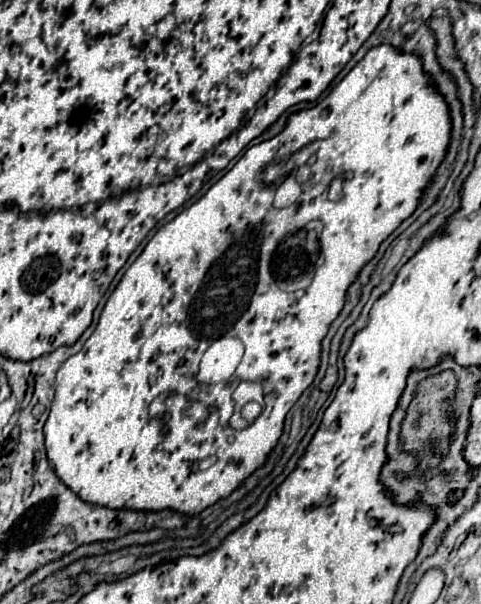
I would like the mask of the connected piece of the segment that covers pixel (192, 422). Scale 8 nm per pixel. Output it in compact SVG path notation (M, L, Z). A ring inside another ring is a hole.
M377 45L375 49L369 49L369 53L347 73L347 77L339 85L333 87L333 91L321 103L317 103L313 109L303 109L299 113L293 113L289 117L287 129L283 133L279 133L271 141L265 141L261 145L255 145L255 147L247 149L247 153L241 157L241 161L237 161L237 165L231 169L231 173L225 179L219 179L199 201L195 201L195 205L187 207L181 215L177 215L171 223L167 223L165 227L161 227L153 235L153 239L147 243L147 249L143 249L143 253L131 263L131 267L125 271L123 279L119 281L119 285L115 287L111 297L107 299L107 305L101 313L101 319L99 319L93 335L85 341L83 349L77 355L69 357L61 365L61 369L57 371L55 399L53 399L53 405L51 405L49 419L45 422L47 457L55 465L57 477L69 489L73 489L83 501L89 501L93 505L111 507L111 509L137 509L137 511L173 509L173 511L181 511L185 515L197 515L203 509L207 509L209 505L213 505L215 501L219 501L221 497L227 497L231 491L235 491L245 477L249 477L257 467L261 467L265 463L269 451L275 447L277 439L283 433L283 419L285 419L287 411L293 407L293 403L301 397L301 393L313 383L313 379L317 375L319 357L321 357L321 341L327 335L327 329L329 329L331 321L343 309L345 293L347 293L349 285L355 281L361 267L369 259L375 257L381 241L387 239L399 227L399 223L415 211L415 207L419 205L421 191L425 189L433 171L441 163L441 159L443 159L443 155L449 147L449 141L451 141L451 137L449 137L449 109L445 109L445 101L441 101L441 97L437 97L437 93L433 93L433 89L429 89L429 85L425 85L425 71L421 67L421 59L413 53L397 53L397 49L393 49L391 45ZM293 165L295 165L295 179L301 183L303 193L299 195L299 199L291 207L275 209L273 207L273 195L275 195L277 187L271 187L271 185L275 185L275 183L281 185L281 181L293 173ZM333 177L343 179L343 197L339 201L329 201L327 199L327 189L329 189L329 183L333 181ZM313 219L319 219L325 225L323 233L321 233L323 265L317 267L317 271L313 275L313 281L305 291L285 293L277 287L277 283L271 275L271 269L269 269L273 251L279 245L279 241L291 231L291 227L303 227L305 223L309 223ZM221 337L239 337L243 341L243 345L245 345L243 361L241 361L239 369L231 375L229 381L219 383L219 385L199 383L195 379L195 375L199 371L199 357L207 351L207 347L215 339L221 339ZM243 380L260 382L265 401L263 406L256 402L250 402L242 408L242 416L249 425L245 429L241 429L241 433L237 433L237 429L231 429L227 421L233 413L231 393ZM165 391L169 391L171 397L167 401L169 419L165 421L165 427L163 427L163 421L151 421L149 419L147 407L155 397L159 397Z

